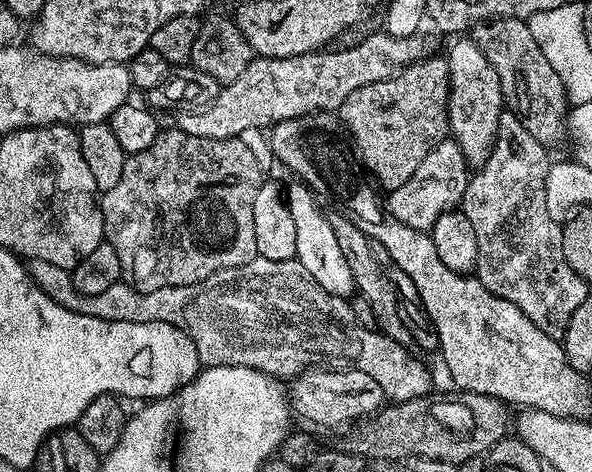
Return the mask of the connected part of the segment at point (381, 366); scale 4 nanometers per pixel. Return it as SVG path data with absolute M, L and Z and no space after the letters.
M256 255L252 261L245 263L241 267L222 269L213 275L209 275L203 281L198 281L185 287L161 287L161 291L142 293L131 285L120 283L113 287L108 287L106 291L101 291L101 295L97 295L96 297L93 295L81 295L81 291L77 291L77 287L73 287L73 279L71 278L70 272L61 267L56 267L53 263L45 263L45 259L33 259L29 262L29 268L31 270L31 277L37 283L37 287L41 287L41 291L45 291L45 295L49 295L49 299L61 303L61 307L69 307L69 311L77 311L81 315L93 315L106 321L120 321L121 323L149 323L150 321L160 321L161 323L169 323L173 327L185 331L185 335L189 335L189 339L193 339L193 343L197 347L199 360L204 366L253 367L257 371L268 373L270 377L278 377L280 379L286 379L286 377L288 377L288 379L294 379L298 377L304 369L310 369L312 367L356 369L357 371L365 371L365 375L373 375L373 379L377 379L377 383L381 387L384 398L391 403L425 397L428 393L432 392L433 389L430 371L427 370L425 366L418 365L418 363L407 354L408 350L404 348L404 346L396 344L395 341L388 337L384 337L382 333L376 331L374 328L367 329L362 326L353 315L350 302L337 295L329 295L329 291L325 291L325 287L321 287L321 283L317 283L313 279L313 275L309 275L309 271L305 271L305 267L301 267L301 263L297 260L277 261Z

